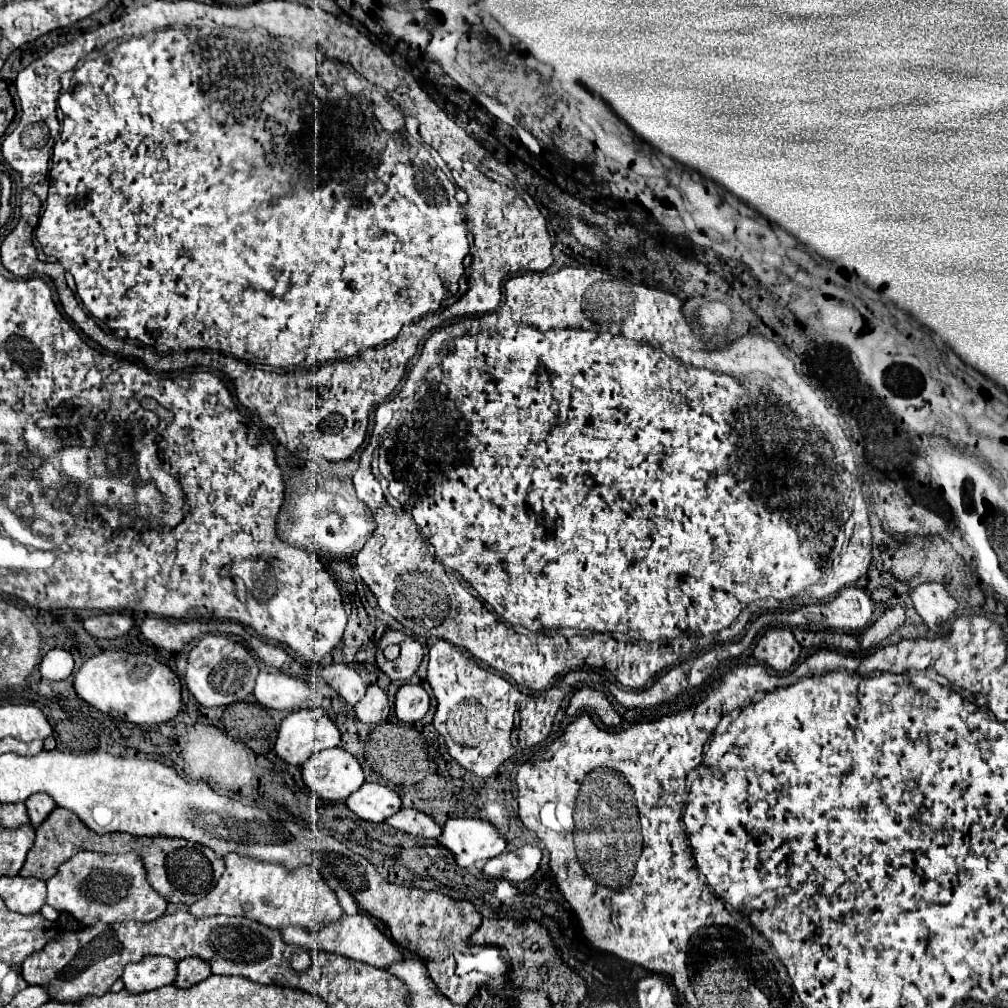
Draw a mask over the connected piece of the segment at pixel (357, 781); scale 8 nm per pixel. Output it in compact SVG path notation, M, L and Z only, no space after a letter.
M342 747L324 749L304 765L306 783L326 801L348 799L362 783L364 773L358 759Z

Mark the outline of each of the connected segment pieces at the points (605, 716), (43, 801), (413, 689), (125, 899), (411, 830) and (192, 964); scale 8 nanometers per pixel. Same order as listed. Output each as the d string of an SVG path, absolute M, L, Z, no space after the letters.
M582 687L580 691L574 693L574 697L572 697L570 707L566 709L566 713L574 715L574 713L580 713L584 709L592 709L600 717L600 721L604 725L608 725L608 727L620 725L620 715L612 707L612 703L606 699L606 695L590 689L590 687Z
M36 793L36 795L32 795L32 797L26 799L26 807L28 807L28 817L30 817L32 825L38 827L46 819L46 815L52 813L52 809L56 807L56 803L54 803L54 799L50 795Z
M404 683L396 693L396 717L404 723L416 723L430 709L430 697L422 685Z
M80 851L72 859L60 865L58 873L46 881L48 897L46 903L58 911L68 911L80 923L90 925L90 905L94 909L94 919L112 921L140 921L148 923L164 915L168 901L154 891L146 879L146 869L140 855L104 855L94 851Z
M402 807L396 815L388 817L386 823L398 831L404 831L404 833L416 835L416 837L438 839L438 835L442 833L442 827L434 821L432 815L426 815L412 807Z
M186 957L184 961L178 961L176 969L178 969L178 977L176 977L174 985L178 985L178 987L192 987L194 983L204 981L212 973L208 961L200 959L200 957Z

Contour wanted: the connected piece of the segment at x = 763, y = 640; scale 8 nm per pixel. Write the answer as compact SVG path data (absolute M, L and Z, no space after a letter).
M786 627L766 629L766 633L758 639L754 647L754 657L778 673L788 671L796 663L802 651L792 631L784 631L784 629Z

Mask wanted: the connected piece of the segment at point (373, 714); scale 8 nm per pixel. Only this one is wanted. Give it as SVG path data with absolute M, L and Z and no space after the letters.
M372 683L366 687L366 695L354 705L354 711L362 723L368 723L368 725L384 723L388 721L388 715L390 715L388 697L378 685Z

